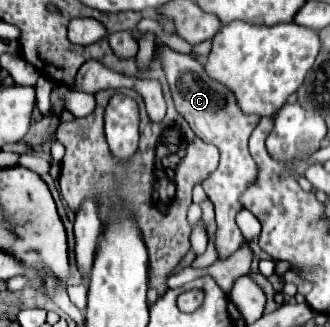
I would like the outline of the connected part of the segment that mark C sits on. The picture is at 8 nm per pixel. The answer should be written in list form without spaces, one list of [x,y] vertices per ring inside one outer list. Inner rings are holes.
[[[161,48],[161,66],[175,102],[175,110],[189,122],[191,130],[205,140],[207,144],[213,144],[219,148],[219,166],[201,182],[205,194],[209,200],[215,204],[215,220],[217,220],[217,230],[215,230],[215,250],[217,250],[217,260],[229,258],[243,240],[241,230],[235,224],[235,214],[241,210],[239,196],[245,192],[251,180],[257,176],[257,166],[247,150],[247,140],[253,132],[253,128],[259,124],[259,116],[245,116],[235,104],[235,98],[231,92],[225,90],[225,86],[217,84],[211,80],[203,66],[181,52],[175,52],[171,48]]]

